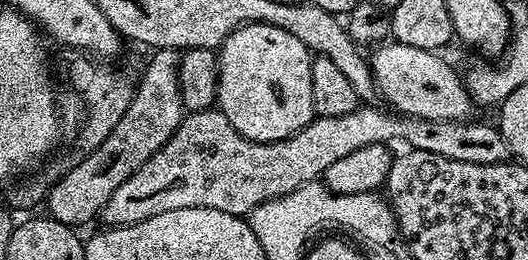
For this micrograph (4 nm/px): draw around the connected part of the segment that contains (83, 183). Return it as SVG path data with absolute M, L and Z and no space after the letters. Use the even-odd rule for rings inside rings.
M160 47L146 63L146 72L142 80L137 80L134 99L128 105L127 112L120 119L112 133L94 151L87 151L75 162L66 175L59 178L48 194L50 201L49 218L67 223L75 229L89 219L97 220L102 207L156 153L169 141L184 118L184 108L180 97L178 80L179 52L172 47Z

